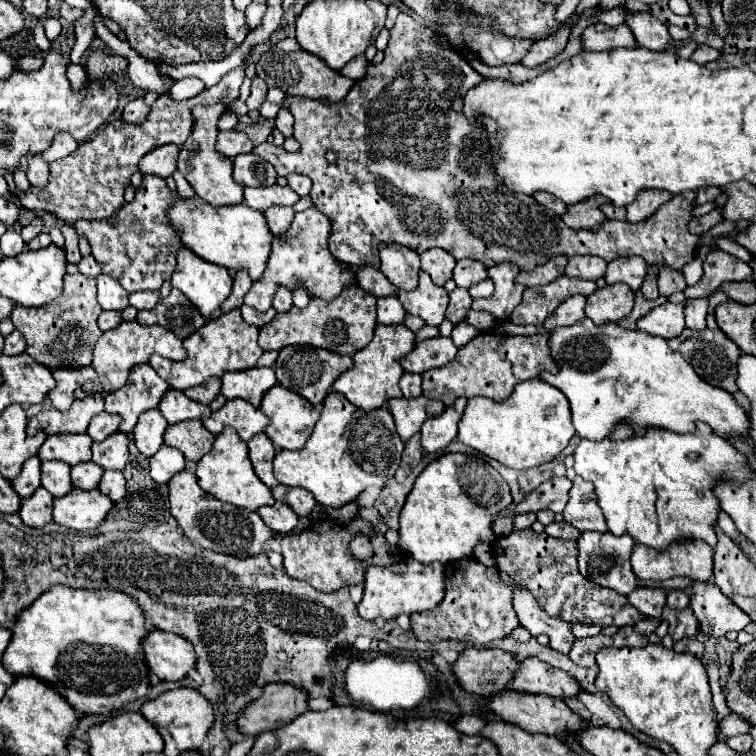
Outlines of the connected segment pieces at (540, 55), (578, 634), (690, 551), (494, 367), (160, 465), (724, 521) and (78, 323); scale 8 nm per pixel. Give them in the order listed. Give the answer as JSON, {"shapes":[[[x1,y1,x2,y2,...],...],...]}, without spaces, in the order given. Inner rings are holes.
{"shapes":[[[564,25,556,33,556,35,550,35,546,39,540,39,540,41,534,41,534,45,530,47,528,55,524,55,524,59,520,61,524,67,538,67,542,63,546,63,548,59,556,57,558,53,564,51,566,43,568,43,568,35,570,35,570,25]],[[576,623,572,625,572,633,576,639,584,639,584,637,592,637,592,635,600,635,602,633,602,627,596,627,596,625,582,625,582,623]],[[684,539,684,543,672,543,672,547,668,547,668,551,656,551,652,547,644,547,644,545,634,545,630,563,632,563,632,571,638,579,652,579,652,581,666,581,678,575,686,575,692,577,694,581,708,581,712,575,712,555,714,551,706,545,700,543,700,539]],[[496,329,480,331,470,343,458,349,454,361,444,367,428,369,422,373,422,395,452,405,458,397,482,395,494,401,504,401,512,395,514,387,522,381,540,379,542,371,556,373,556,361,548,351,548,335,538,333,532,337,514,337]],[[162,445,156,455,150,457,150,475,156,483,168,483,174,473,186,467,186,459,174,447]],[[720,511,720,515,718,515,718,525,720,525,720,529,722,529,722,531,724,531,728,537,732,537,734,541,738,539,738,535,740,535,740,533,738,533,736,525,732,523,732,519,730,519,730,517,728,517,724,511]],[[76,273,64,277,64,293,44,307,20,307,12,309,12,323,26,339,26,353,46,367,84,367,92,363,92,349,102,331,96,325,102,309,96,301,96,279],[68,329,68,337,60,337]]]}

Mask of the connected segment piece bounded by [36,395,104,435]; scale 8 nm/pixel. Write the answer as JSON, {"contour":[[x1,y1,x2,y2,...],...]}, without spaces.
{"contour":[[88,395,84,399,74,399,72,407,68,411,40,411,36,418,40,427,48,433,84,433,90,419,104,411,104,397,102,395]]}

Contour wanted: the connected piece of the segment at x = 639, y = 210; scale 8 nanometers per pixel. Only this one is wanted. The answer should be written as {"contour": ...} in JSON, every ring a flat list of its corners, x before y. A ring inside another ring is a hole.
{"contour":[[644,189,644,191,640,191,638,199,632,205,626,207,628,221,638,223,638,221,644,221,644,219,652,217,652,213,656,213,660,209,660,205,664,205,672,197,674,195,670,191,662,191,662,189]]}

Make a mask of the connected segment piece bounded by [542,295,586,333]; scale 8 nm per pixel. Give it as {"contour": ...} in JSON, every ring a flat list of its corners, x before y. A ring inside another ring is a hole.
{"contour":[[572,295,568,297,546,321,544,321,544,331,552,333,556,327,570,327,578,321,582,321,584,315,584,305,586,305,586,297,584,295]]}

